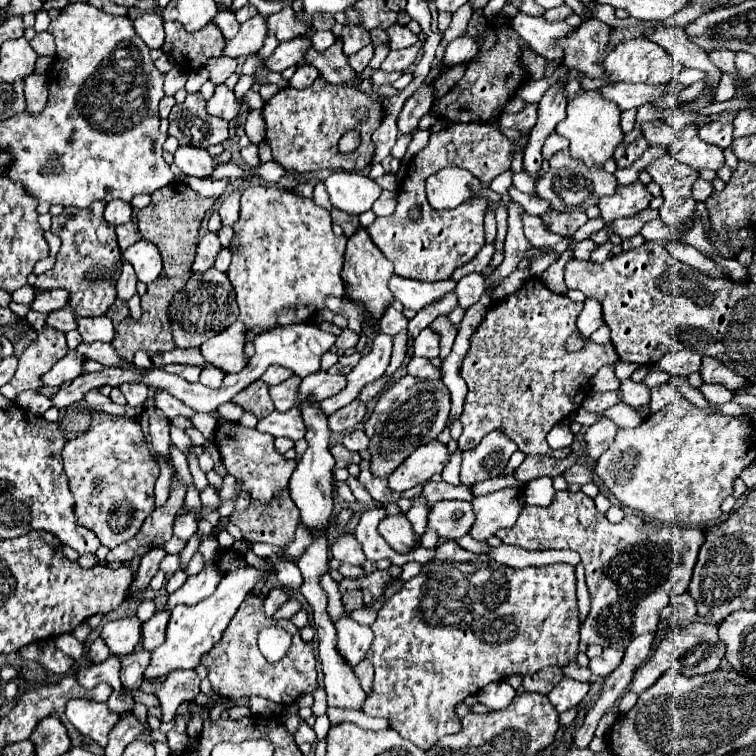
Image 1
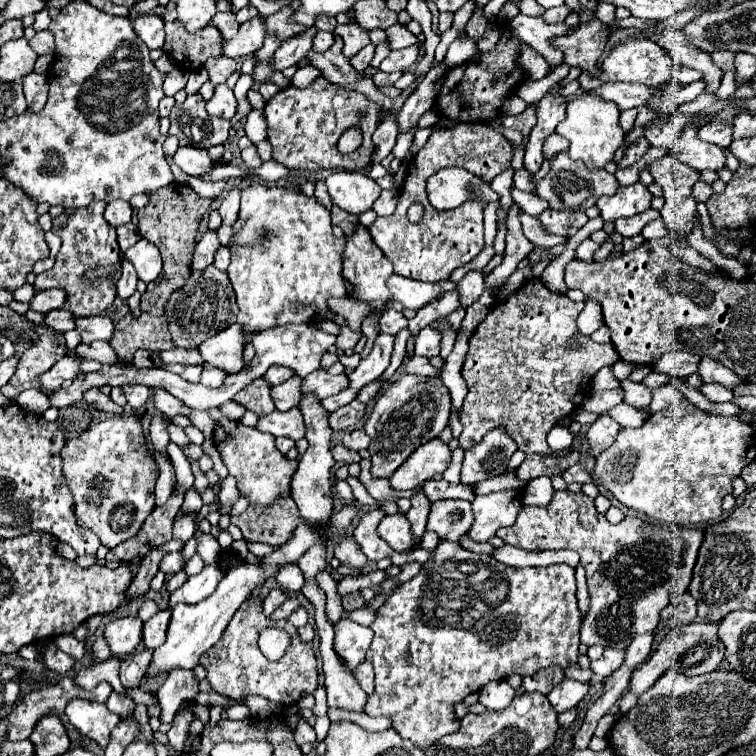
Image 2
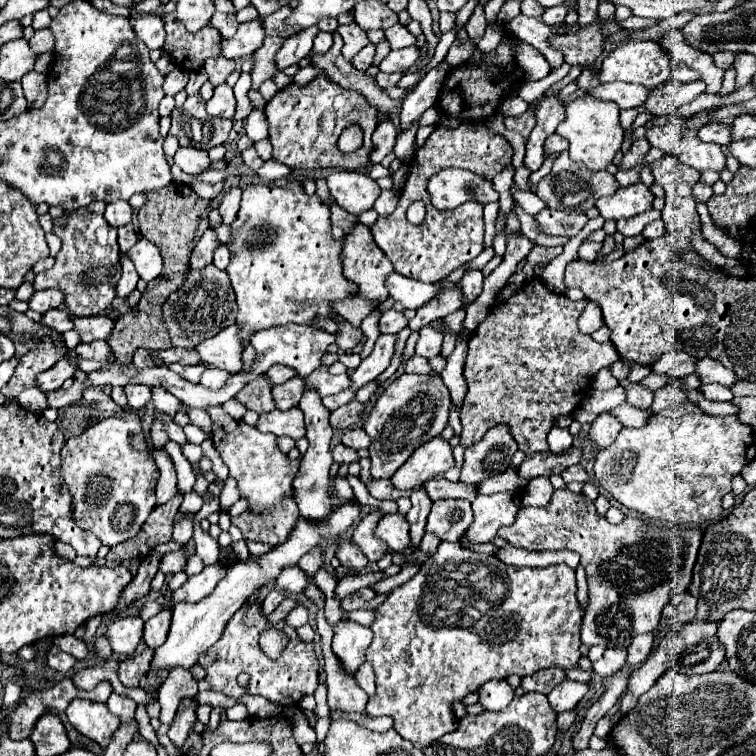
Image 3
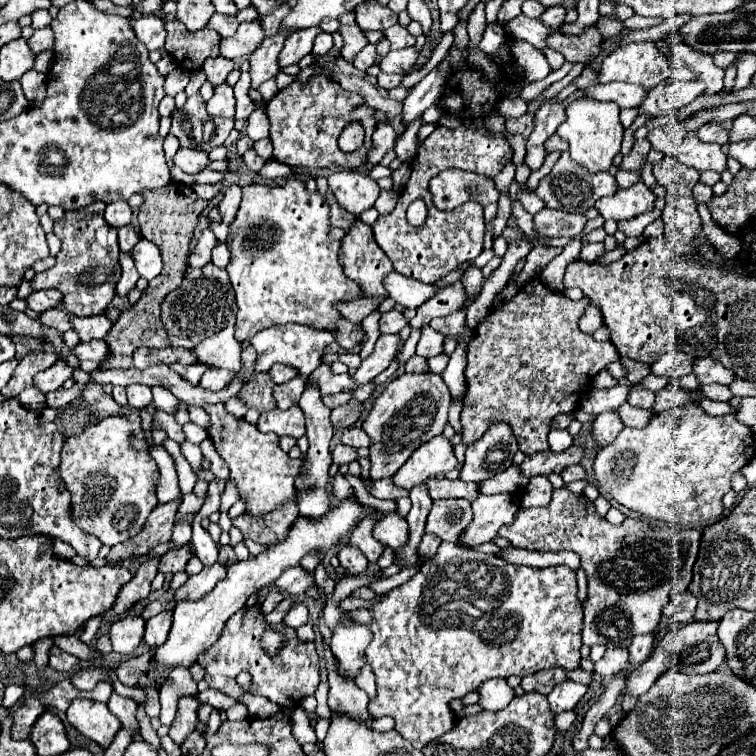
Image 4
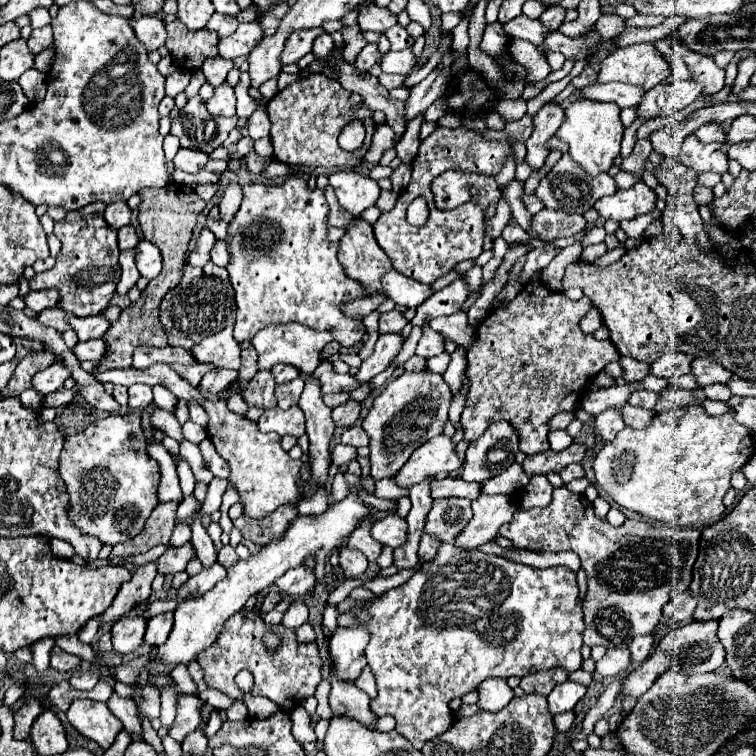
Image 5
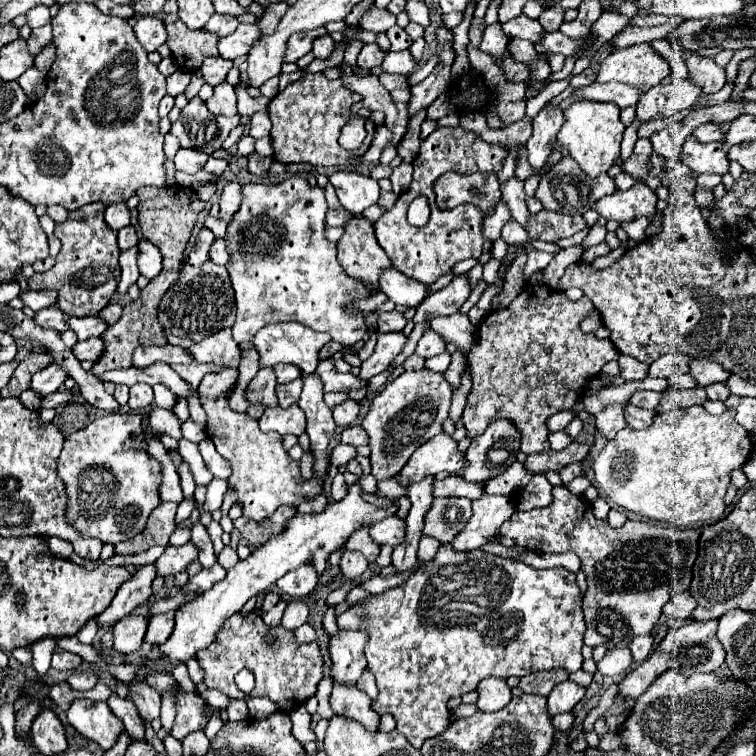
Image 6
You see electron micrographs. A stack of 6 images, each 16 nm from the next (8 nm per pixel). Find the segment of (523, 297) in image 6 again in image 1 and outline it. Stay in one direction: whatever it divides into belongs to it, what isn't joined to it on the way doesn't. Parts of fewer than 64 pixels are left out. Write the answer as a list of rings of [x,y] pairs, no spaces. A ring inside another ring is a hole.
[[[530,278],[506,300],[490,306],[486,318],[470,338],[470,350],[460,368],[460,374],[468,384],[464,412],[460,416],[464,432],[458,438],[458,446],[462,450],[470,450],[488,432],[500,428],[518,444],[518,450],[522,450],[524,454],[552,454],[556,458],[570,454],[570,450],[552,452],[552,448],[548,448],[546,444],[546,434],[554,424],[582,406],[586,398],[584,384],[590,384],[590,378],[596,374],[596,370],[606,364],[618,362],[618,354],[612,344],[584,344],[582,350],[566,350],[566,340],[576,332],[576,318],[582,308],[582,302],[572,302],[568,296],[550,292],[538,278]]]

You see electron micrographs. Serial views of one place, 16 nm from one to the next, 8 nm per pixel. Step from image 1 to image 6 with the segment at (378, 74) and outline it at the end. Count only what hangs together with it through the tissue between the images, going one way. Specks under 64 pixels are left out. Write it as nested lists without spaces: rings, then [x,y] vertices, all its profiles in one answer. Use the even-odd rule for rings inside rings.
[[[380,74],[378,78],[380,78],[380,84],[382,84],[386,90],[396,90],[396,88],[410,90],[408,76],[402,76],[402,74]]]

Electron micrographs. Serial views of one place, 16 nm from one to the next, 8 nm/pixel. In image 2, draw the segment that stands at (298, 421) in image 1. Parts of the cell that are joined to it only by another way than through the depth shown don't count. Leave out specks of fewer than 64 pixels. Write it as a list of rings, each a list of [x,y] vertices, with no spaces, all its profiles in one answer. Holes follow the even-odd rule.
[[[290,408],[288,412],[274,410],[268,416],[260,416],[256,428],[260,432],[270,432],[274,436],[288,436],[292,440],[300,440],[306,434],[304,416],[300,408]]]

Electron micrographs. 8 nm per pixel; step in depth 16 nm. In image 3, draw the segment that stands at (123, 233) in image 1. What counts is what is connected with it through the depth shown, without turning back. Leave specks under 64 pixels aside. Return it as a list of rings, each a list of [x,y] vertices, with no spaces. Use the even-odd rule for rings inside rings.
[[[126,224],[124,228],[118,228],[118,244],[122,252],[128,252],[136,242],[140,240],[134,224]]]

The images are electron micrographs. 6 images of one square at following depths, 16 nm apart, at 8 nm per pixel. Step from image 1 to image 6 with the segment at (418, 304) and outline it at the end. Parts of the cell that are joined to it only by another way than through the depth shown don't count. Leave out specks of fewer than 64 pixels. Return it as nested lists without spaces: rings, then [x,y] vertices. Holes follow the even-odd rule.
[[[384,268],[380,274],[380,290],[394,302],[404,306],[418,306],[428,296],[428,286],[396,272],[396,268]]]

